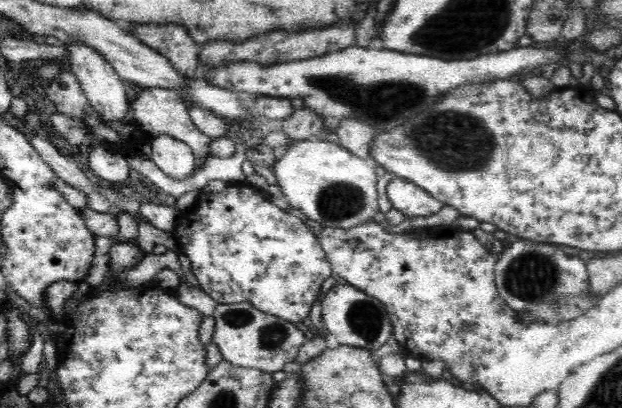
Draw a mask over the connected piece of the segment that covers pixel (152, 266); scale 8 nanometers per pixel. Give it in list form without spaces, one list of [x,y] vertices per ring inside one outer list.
[[[167,249],[166,252],[160,255],[145,254],[144,258],[137,265],[126,271],[124,275],[126,281],[121,288],[132,289],[133,287],[144,285],[150,282],[161,269],[166,267],[179,274],[181,283],[187,283],[185,273],[178,260],[178,253]]]

